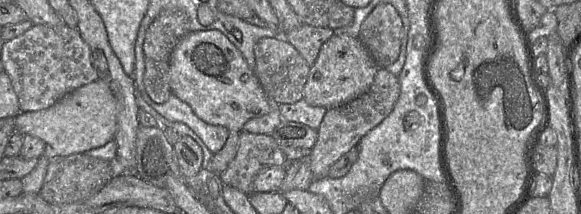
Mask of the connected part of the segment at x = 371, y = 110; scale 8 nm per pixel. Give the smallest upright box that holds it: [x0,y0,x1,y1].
[309,68,400,179]

